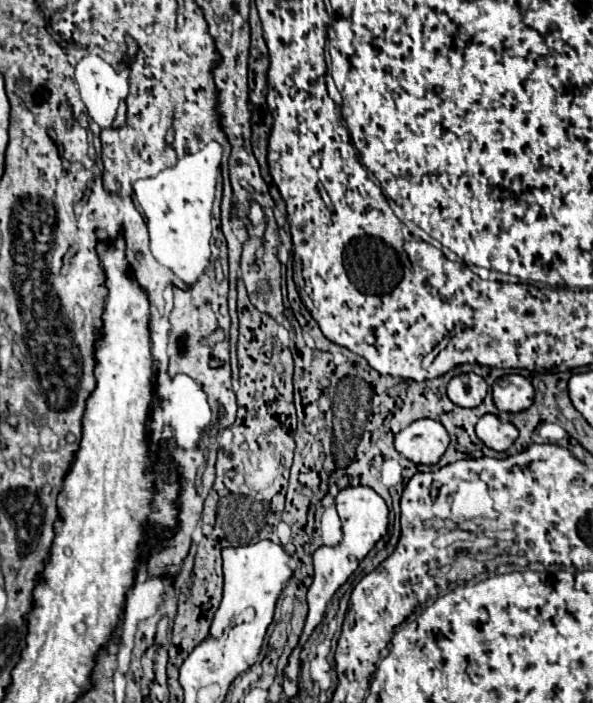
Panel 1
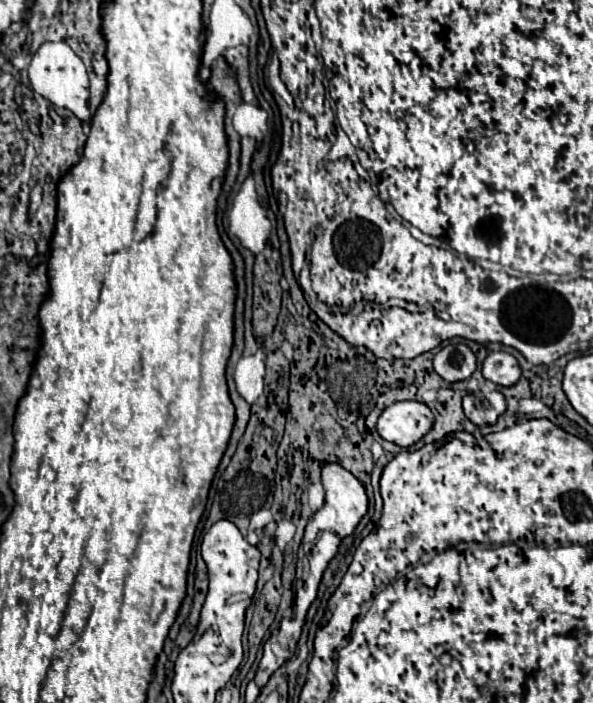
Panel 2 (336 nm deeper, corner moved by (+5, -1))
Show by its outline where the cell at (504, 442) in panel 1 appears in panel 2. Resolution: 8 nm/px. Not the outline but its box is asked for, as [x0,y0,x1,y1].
[464,390,506,426]

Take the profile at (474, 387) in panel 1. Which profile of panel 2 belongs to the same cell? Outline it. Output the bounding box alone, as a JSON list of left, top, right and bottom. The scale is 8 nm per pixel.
[434,344,476,382]

